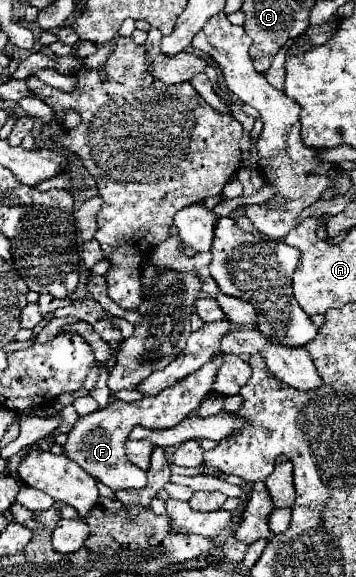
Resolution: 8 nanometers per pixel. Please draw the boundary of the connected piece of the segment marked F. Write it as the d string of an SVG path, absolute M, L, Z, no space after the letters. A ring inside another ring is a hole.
M216 353L206 365L202 365L192 375L180 379L178 383L166 387L156 397L146 395L142 401L136 403L124 403L124 401L112 401L108 407L98 409L90 415L84 415L76 421L74 429L68 433L68 443L64 445L64 453L76 461L84 471L88 471L92 477L100 479L104 485L108 485L112 491L116 489L138 489L146 483L146 471L132 465L124 453L124 441L128 439L134 425L144 427L170 427L188 415L196 413L200 401L212 391L212 383L218 375L218 369L224 363L224 353Z

